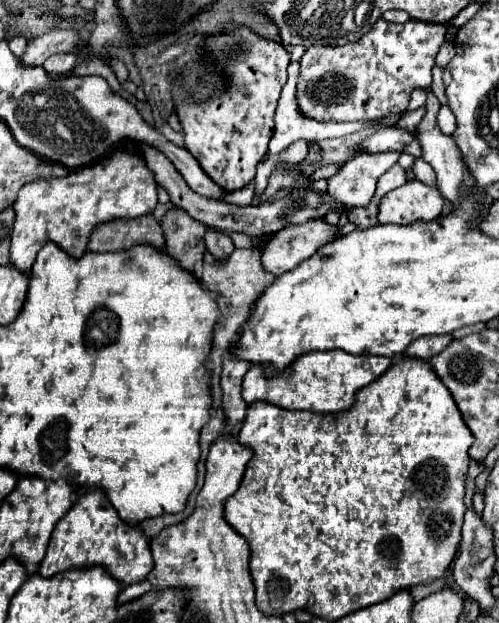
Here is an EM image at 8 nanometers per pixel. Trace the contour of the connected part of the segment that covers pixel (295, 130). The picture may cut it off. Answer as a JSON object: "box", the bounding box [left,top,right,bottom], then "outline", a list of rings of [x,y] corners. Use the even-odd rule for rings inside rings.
{"box":[268,62,364,154],"outline":[[[290,62],[288,66],[288,82],[284,84],[284,90],[280,94],[280,102],[278,102],[278,110],[274,116],[274,134],[270,138],[268,144],[268,154],[278,154],[282,152],[286,146],[290,146],[292,142],[306,138],[306,140],[326,140],[326,138],[338,138],[338,136],[348,136],[356,130],[360,130],[364,124],[334,124],[334,122],[316,122],[316,120],[308,120],[304,116],[298,114],[298,104],[296,104],[296,84],[300,78],[300,62]]]}

